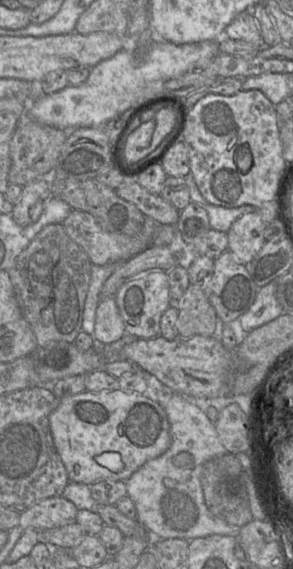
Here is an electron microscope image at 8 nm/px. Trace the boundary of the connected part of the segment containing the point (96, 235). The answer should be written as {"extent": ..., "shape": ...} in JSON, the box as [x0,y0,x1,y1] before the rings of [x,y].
{"extent":[62,210,161,266],"shape":[[[71,210],[62,224],[67,234],[82,248],[91,263],[102,266],[114,262],[125,262],[152,245],[156,227],[161,224],[146,216],[144,219],[143,229],[135,236],[108,232],[100,226],[91,214],[81,210]]]}

